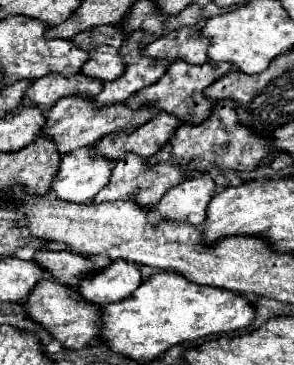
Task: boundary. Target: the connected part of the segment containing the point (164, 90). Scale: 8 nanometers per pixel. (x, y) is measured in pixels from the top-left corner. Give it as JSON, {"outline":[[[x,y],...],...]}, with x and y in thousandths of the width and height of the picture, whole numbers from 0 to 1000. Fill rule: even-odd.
{"outline":[[[578,173],[565,200],[544,211],[544,222],[531,222],[524,233],[476,244],[469,255],[456,255],[442,271],[422,277],[422,288],[435,288],[442,299],[476,299],[476,293],[524,293],[531,304],[558,304],[578,310],[592,321],[605,321],[619,337],[687,337],[694,315],[707,315],[721,277],[707,277],[687,249],[721,233],[728,222],[741,222],[755,205],[769,205],[789,189],[782,173],[694,173],[694,178],[646,178],[646,173]],[[626,321],[660,321],[660,326],[626,326]]]}

